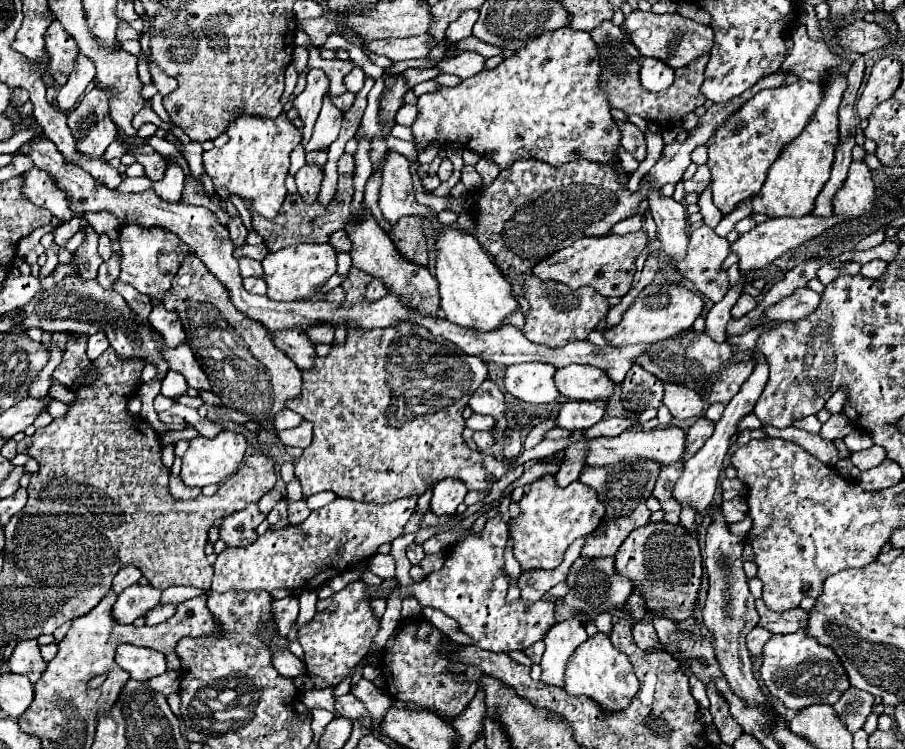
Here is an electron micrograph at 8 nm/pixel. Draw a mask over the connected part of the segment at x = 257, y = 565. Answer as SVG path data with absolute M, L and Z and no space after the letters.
M335 498L331 504L313 510L309 518L299 524L299 526L285 526L279 530L267 530L263 536L259 536L253 544L243 546L243 548L225 548L221 554L217 554L217 562L213 564L214 574L212 578L211 590L224 592L237 592L237 590L277 590L277 588L287 588L287 590L297 590L297 588L307 588L313 590L321 584L325 584L329 578L341 574L353 560L369 558L377 552L377 548L385 542L395 540L397 536L403 534L403 526L411 518L413 510L417 506L417 498L401 498L397 502L387 502L387 504L377 504L377 502L353 502L351 498Z

